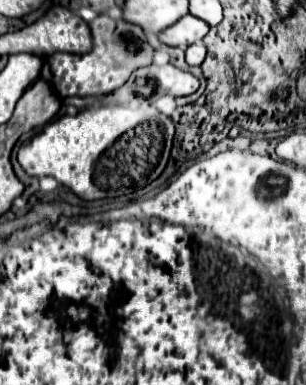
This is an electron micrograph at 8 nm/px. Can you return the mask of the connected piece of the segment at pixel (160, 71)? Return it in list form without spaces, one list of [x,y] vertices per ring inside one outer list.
[[[150,65],[146,71],[150,73],[148,79],[154,79],[156,87],[172,97],[190,95],[198,89],[198,79],[186,71],[176,69],[174,65],[162,65],[162,67]]]

